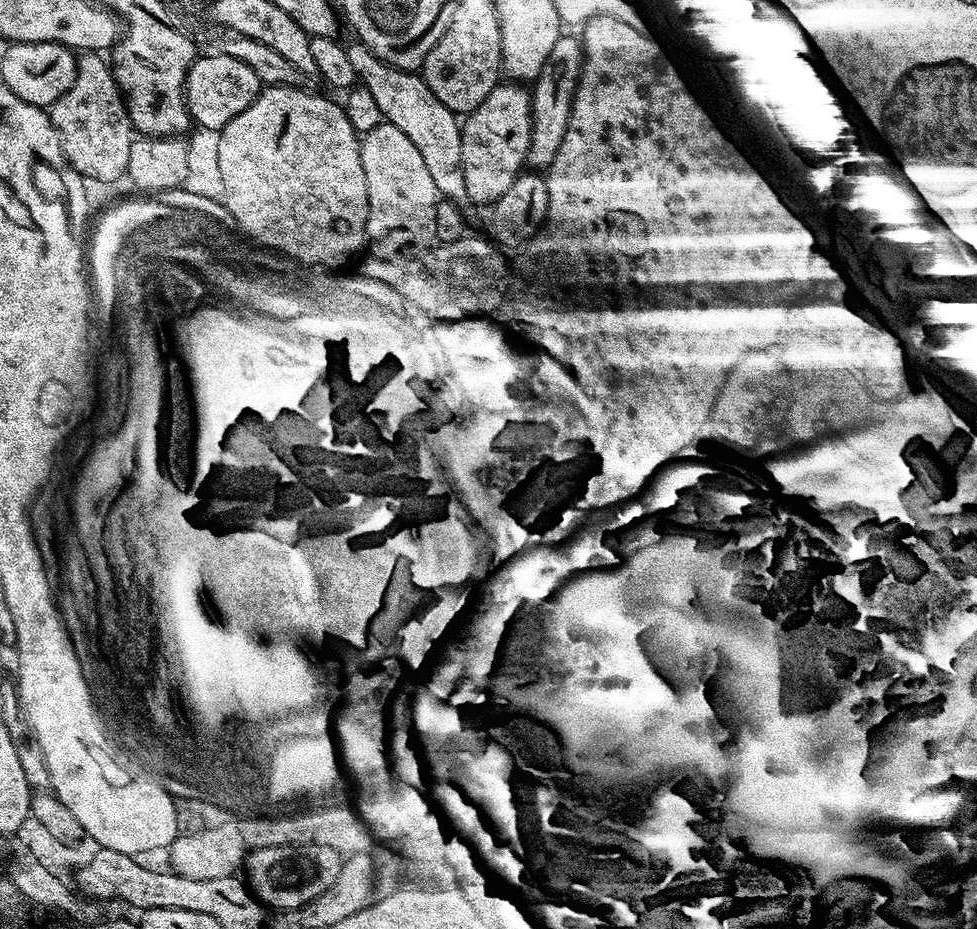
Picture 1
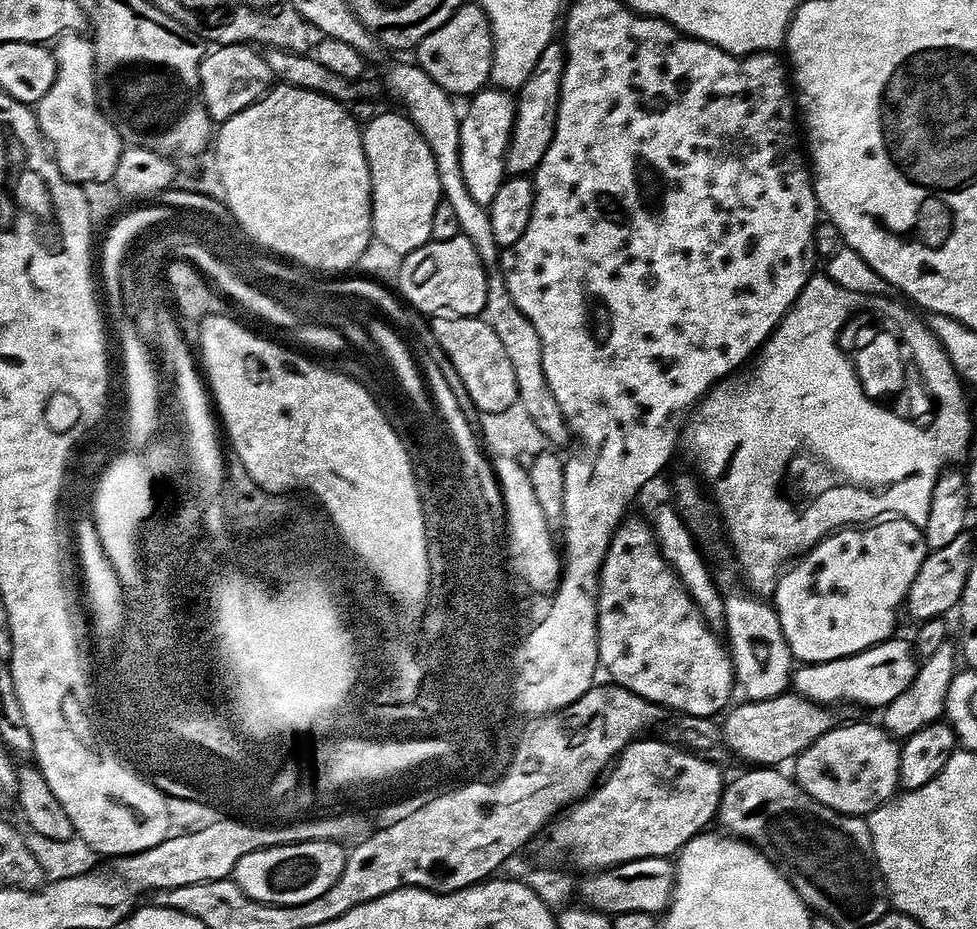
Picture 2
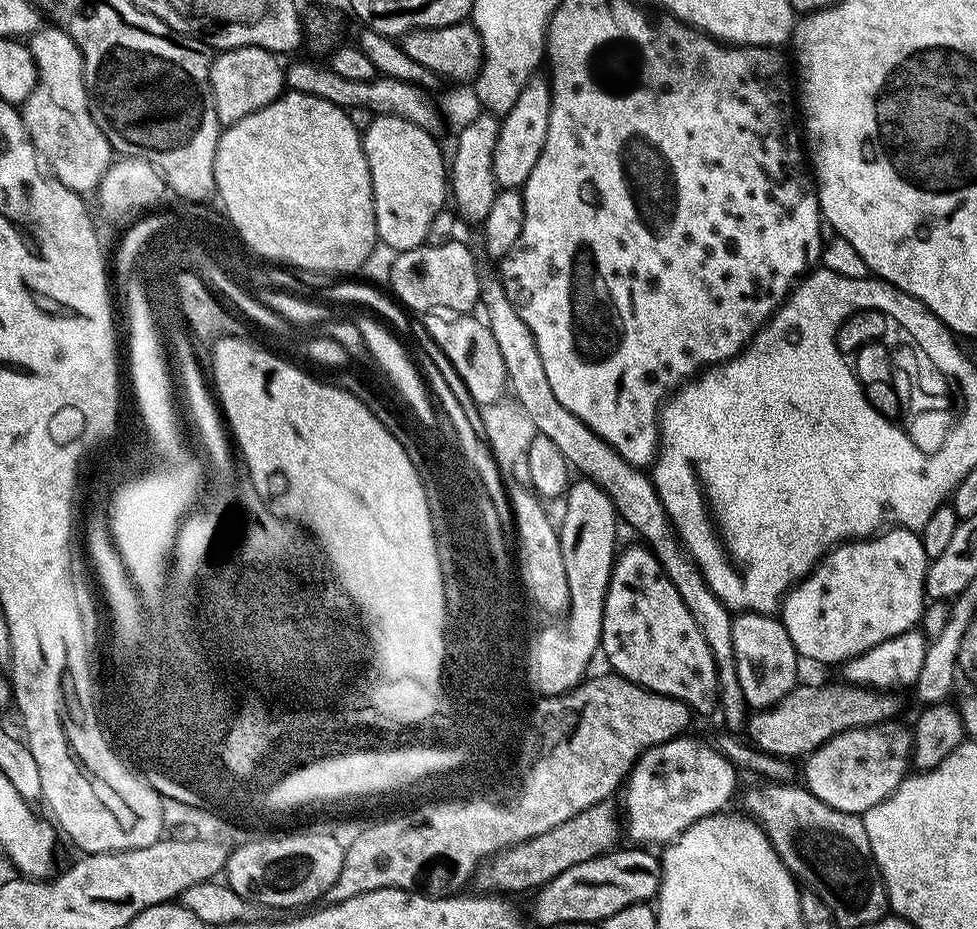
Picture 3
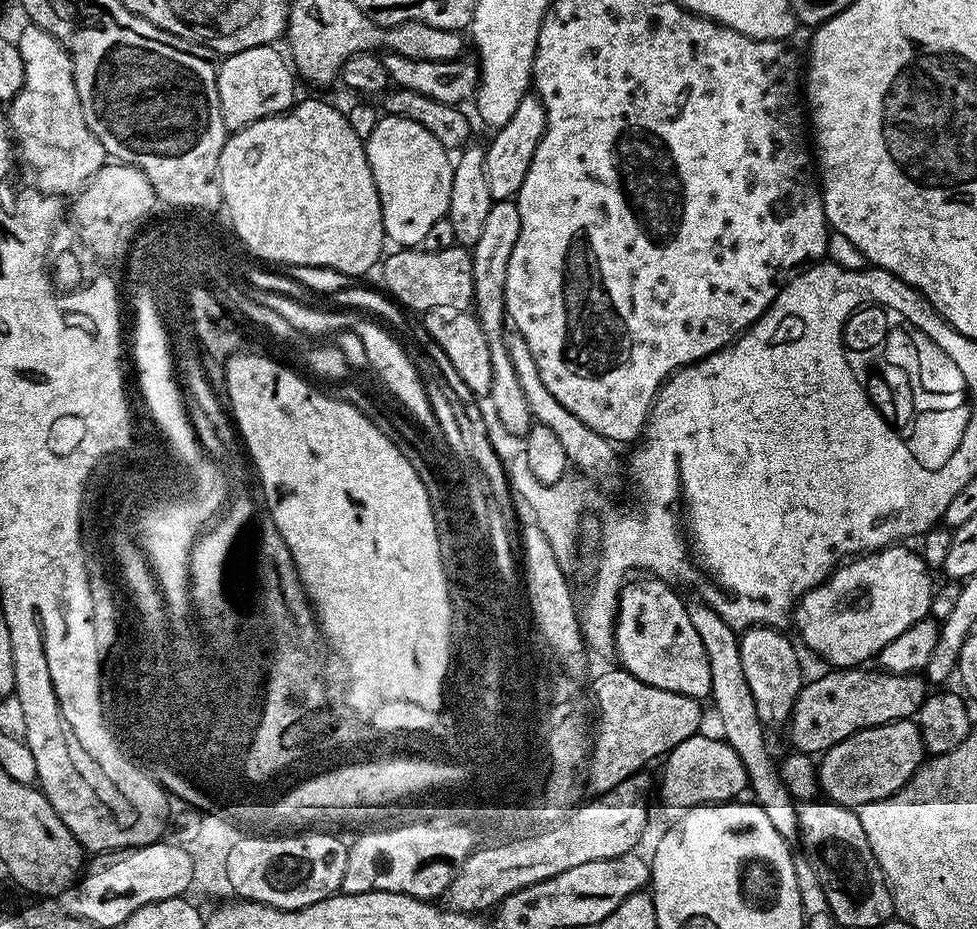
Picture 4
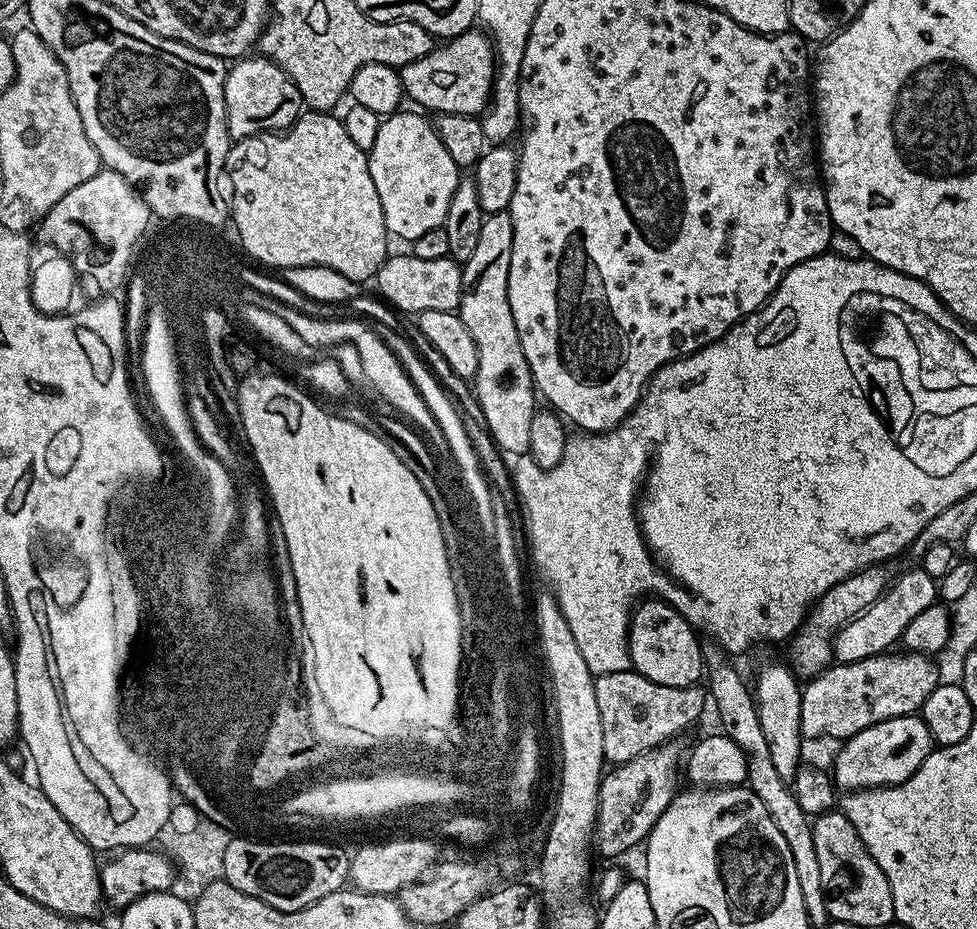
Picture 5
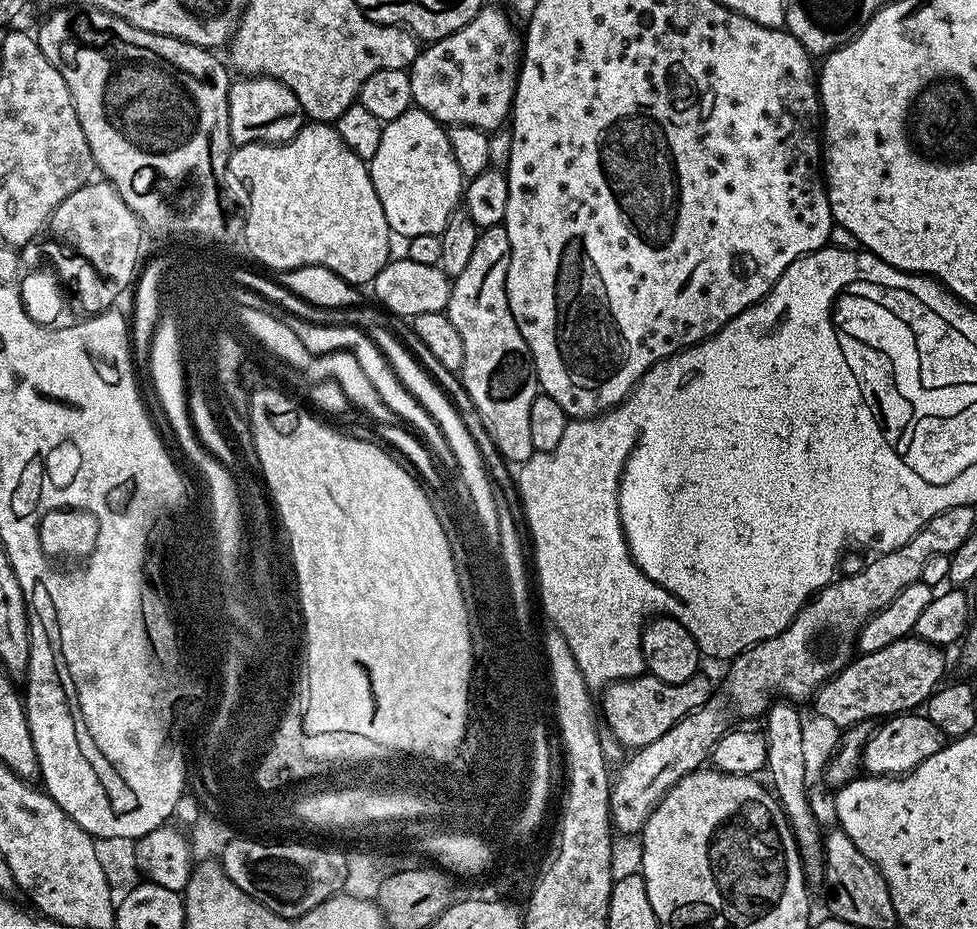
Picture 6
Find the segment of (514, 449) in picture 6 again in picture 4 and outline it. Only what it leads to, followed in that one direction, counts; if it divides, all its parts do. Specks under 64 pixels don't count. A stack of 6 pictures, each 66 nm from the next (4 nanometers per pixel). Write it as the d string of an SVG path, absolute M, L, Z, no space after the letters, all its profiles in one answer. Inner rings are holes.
M515 199L497 200L490 206L490 215L482 229L478 242L470 250L472 258L472 277L474 278L474 315L480 321L482 330L490 346L490 366L492 367L492 390L490 401L500 424L517 438L523 437L534 421L526 406L526 394L522 394L522 385L518 382L518 374L514 372L514 362L510 362L510 354L506 343L506 313L504 310L504 287L506 286L506 266L510 266L510 254L514 254L514 242L518 242L518 233L522 231L522 214L518 214Z

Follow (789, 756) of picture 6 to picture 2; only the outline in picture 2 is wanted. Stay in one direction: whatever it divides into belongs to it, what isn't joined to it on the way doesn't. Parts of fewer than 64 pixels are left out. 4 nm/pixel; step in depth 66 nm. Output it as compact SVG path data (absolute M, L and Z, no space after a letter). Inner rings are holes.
M724 596L726 647L732 657L736 684L750 700L769 700L789 691L794 680L792 651L782 634L775 607L767 599L748 596Z

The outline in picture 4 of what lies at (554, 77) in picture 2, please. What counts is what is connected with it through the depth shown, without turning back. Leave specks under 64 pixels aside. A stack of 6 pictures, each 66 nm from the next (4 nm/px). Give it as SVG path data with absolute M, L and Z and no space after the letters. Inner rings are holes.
M529 94L522 98L510 122L491 133L492 145L484 148L484 165L493 201L511 200L519 194L522 182L526 182L526 170L530 170L530 162L534 162L534 150L538 150L538 142L545 130L546 110L539 96Z

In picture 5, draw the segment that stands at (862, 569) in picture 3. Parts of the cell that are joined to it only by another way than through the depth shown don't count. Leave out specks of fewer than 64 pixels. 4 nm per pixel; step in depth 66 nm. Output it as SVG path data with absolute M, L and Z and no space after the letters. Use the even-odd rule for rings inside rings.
M923 567L912 568L909 572L902 573L897 580L895 577L884 589L883 594L862 615L852 619L837 634L834 645L835 659L839 663L849 664L887 653L893 647L891 644L895 640L897 643L903 637L906 626L910 626L910 622L914 622L914 618L922 614L922 610L937 603L937 600L937 581L930 574L926 574Z

